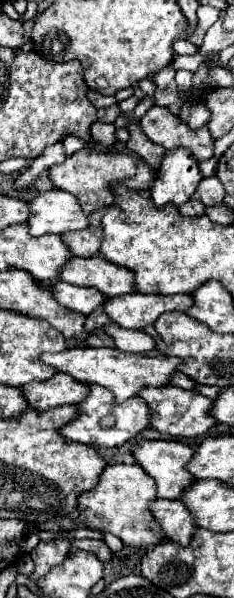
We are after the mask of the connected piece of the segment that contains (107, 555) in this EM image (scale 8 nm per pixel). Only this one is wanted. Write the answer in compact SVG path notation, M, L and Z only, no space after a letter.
M78 539L78 541L74 541L70 551L74 553L76 549L84 549L84 551L94 553L102 563L108 563L114 557L114 553L108 549L108 545L104 541L96 541L96 539Z

